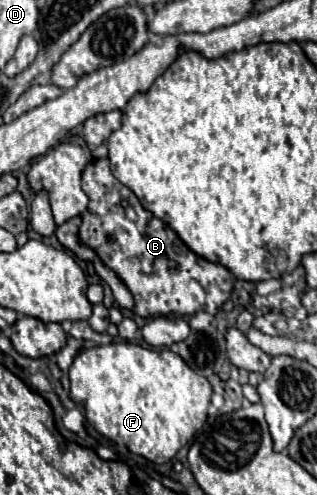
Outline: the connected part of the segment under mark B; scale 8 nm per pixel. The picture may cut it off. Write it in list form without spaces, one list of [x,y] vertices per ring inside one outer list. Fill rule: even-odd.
[[[93,159],[85,171],[83,171],[83,191],[89,197],[89,207],[81,213],[81,229],[79,229],[79,239],[83,245],[91,247],[99,259],[113,269],[119,279],[127,285],[127,289],[135,297],[135,313],[141,317],[159,317],[159,315],[195,315],[199,311],[209,311],[215,315],[221,311],[223,303],[229,299],[233,291],[233,275],[229,273],[227,267],[219,263],[211,263],[199,255],[195,255],[161,219],[157,219],[153,213],[143,209],[135,193],[119,183],[111,169],[109,169],[109,159]],[[121,201],[127,201],[127,209],[121,207]]]

